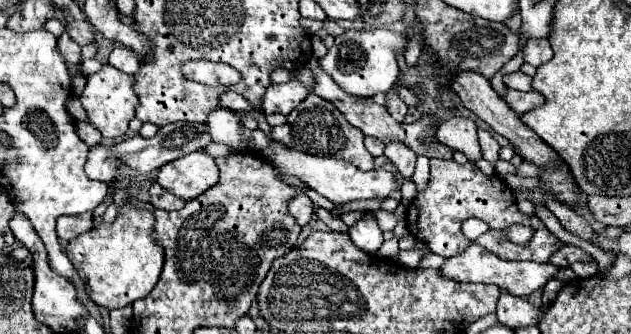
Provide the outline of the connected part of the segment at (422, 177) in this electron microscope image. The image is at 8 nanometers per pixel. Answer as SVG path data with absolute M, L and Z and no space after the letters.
M418 156L418 162L416 162L416 172L412 176L412 182L416 184L416 190L424 188L428 184L428 178L430 178L430 164L428 164L428 158L420 158Z

